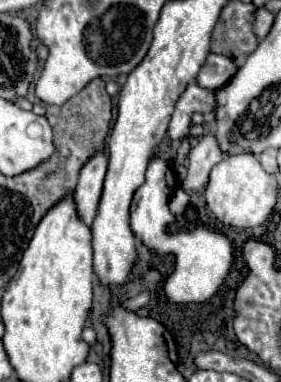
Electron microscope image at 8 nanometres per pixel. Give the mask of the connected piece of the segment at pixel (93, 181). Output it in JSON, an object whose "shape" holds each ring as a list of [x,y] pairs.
{"shape":[[[104,154],[92,156],[80,170],[80,180],[74,190],[74,204],[76,204],[78,218],[88,228],[92,228],[92,222],[96,218],[96,210],[100,204],[100,194],[106,178],[106,166],[108,166],[108,160]]]}

